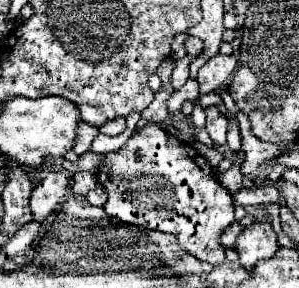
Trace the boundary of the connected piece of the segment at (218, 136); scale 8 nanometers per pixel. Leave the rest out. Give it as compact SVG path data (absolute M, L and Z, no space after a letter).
M215 105L207 107L205 109L207 113L207 131L209 131L209 137L213 139L215 145L223 145L225 143L225 133L227 133L227 119L219 113L219 109Z

